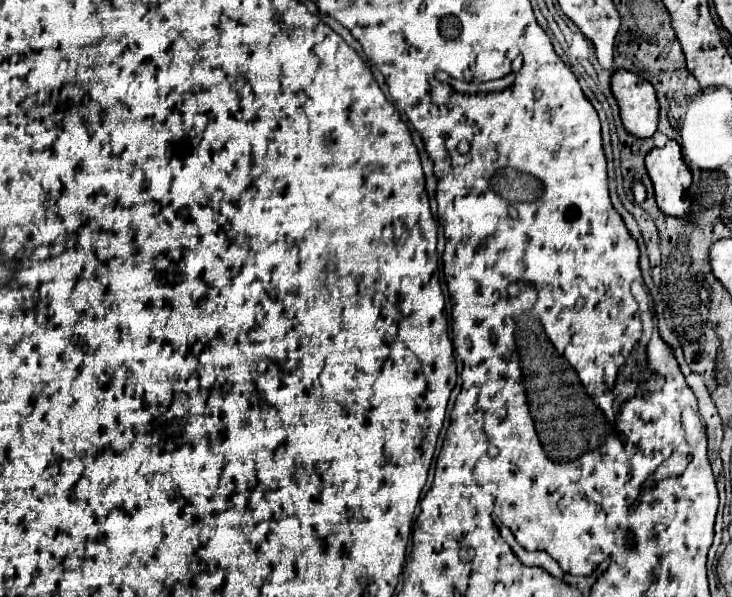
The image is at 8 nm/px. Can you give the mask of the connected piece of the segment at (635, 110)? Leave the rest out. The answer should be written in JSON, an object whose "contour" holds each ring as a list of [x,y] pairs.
{"contour":[[[620,68],[612,72],[610,88],[618,102],[626,132],[638,138],[650,138],[658,126],[658,102],[652,84]]]}

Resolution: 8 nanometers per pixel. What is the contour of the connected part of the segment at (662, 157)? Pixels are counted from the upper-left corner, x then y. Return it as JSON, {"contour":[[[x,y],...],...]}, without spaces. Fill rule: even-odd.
{"contour":[[[668,140],[666,146],[654,148],[646,156],[646,170],[656,190],[658,208],[670,216],[686,216],[690,210],[686,192],[692,184],[692,174],[682,158],[680,144]]]}

